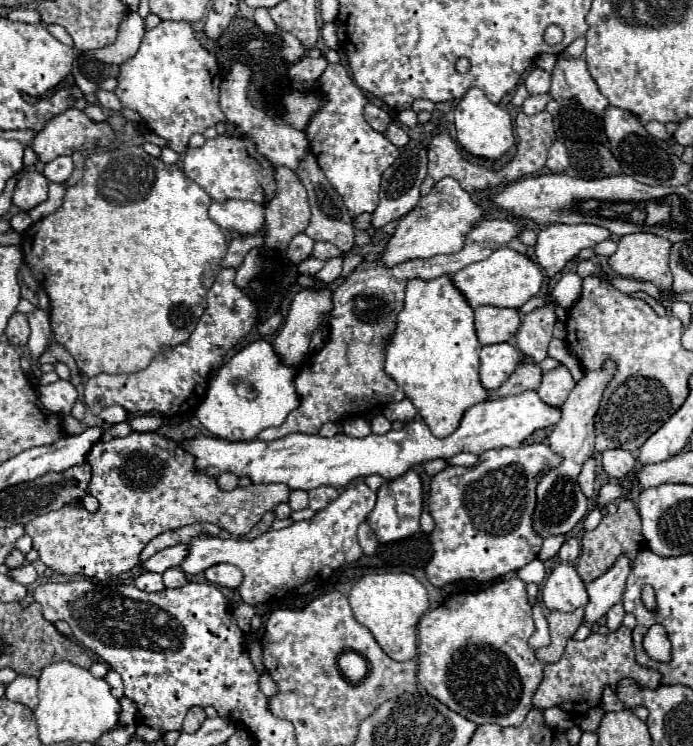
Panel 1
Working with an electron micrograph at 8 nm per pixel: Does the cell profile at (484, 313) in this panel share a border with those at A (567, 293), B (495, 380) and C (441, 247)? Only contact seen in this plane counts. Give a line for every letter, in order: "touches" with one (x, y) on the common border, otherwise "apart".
A: apart
B: touches (495, 343)
C: apart

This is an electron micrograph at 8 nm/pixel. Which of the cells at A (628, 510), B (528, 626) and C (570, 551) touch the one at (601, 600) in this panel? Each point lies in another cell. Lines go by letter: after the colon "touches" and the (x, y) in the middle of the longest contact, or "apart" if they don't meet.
A: touches (610, 567)
B: apart
C: apart

